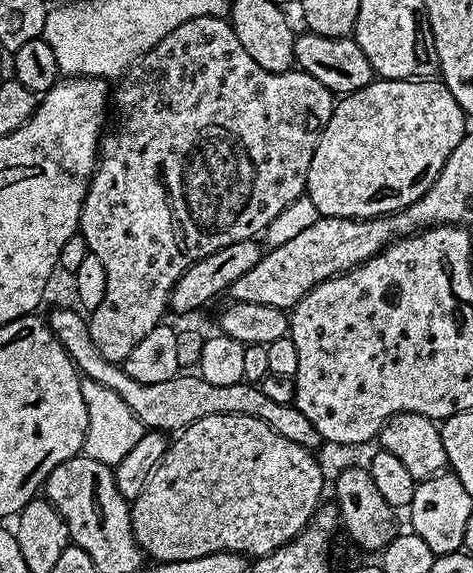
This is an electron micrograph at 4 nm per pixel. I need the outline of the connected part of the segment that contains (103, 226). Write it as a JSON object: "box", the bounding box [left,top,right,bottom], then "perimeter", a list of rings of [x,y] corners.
{"box":[79,17,336,363],"perimeter":[[[202,17],[201,19],[189,19],[189,23],[181,23],[181,27],[177,27],[173,31],[169,31],[169,35],[165,35],[165,39],[161,39],[161,43],[157,43],[143,57],[140,57],[121,78],[119,90],[114,90],[113,105],[119,108],[119,130],[116,133],[108,132],[105,140],[101,145],[102,160],[95,166],[95,173],[91,176],[91,185],[87,188],[85,195],[85,203],[81,207],[81,219],[79,220],[79,231],[85,243],[87,244],[87,252],[97,255],[97,259],[101,259],[101,263],[105,263],[105,299],[101,299],[101,307],[90,310],[87,326],[89,327],[89,335],[93,339],[93,347],[97,347],[97,351],[110,361],[121,363],[129,355],[129,351],[133,351],[133,347],[137,347],[137,343],[141,343],[141,339],[145,339],[145,335],[149,335],[149,331],[153,331],[153,327],[157,327],[163,320],[163,312],[168,312],[168,301],[174,285],[183,275],[189,266],[197,263],[207,255],[213,255],[213,251],[221,251],[221,247],[229,247],[229,243],[237,243],[238,241],[250,241],[258,238],[260,234],[266,230],[269,223],[273,223],[273,219],[277,219],[277,215],[281,215],[281,211],[285,211],[285,207],[289,207],[289,203],[293,203],[301,196],[304,196],[307,187],[307,176],[309,175],[309,163],[313,163],[313,151],[317,151],[317,139],[321,135],[321,131],[325,127],[325,123],[329,123],[329,115],[335,109],[336,98],[325,87],[325,83],[317,83],[317,79],[313,79],[313,75],[304,73],[298,67],[287,69],[283,73],[274,73],[273,71],[265,71],[265,67],[260,67],[257,63],[253,63],[249,51],[245,51],[245,47],[241,47],[241,39],[237,39],[237,35],[233,31],[230,20],[221,17]]]}

